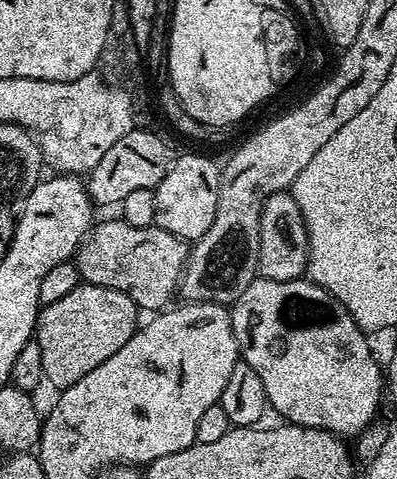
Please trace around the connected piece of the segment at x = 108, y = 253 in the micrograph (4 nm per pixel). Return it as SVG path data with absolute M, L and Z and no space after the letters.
M123 219L115 220L93 224L77 249L74 260L81 282L122 291L122 295L130 295L137 310L163 310L171 302L168 300L177 296L180 276L188 262L189 242L170 235L170 231L162 231L155 223L130 227Z

